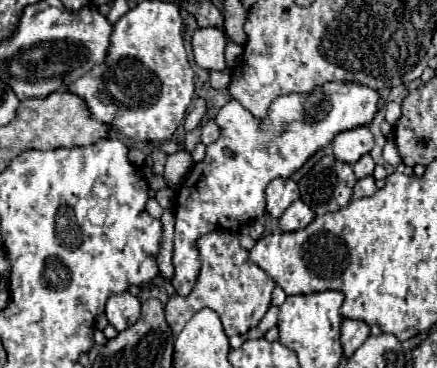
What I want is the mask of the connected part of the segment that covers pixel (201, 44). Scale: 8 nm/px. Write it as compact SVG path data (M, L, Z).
M200 28L192 36L192 46L194 46L194 58L196 64L204 70L224 70L226 60L224 60L224 48L226 48L226 36L218 28Z

